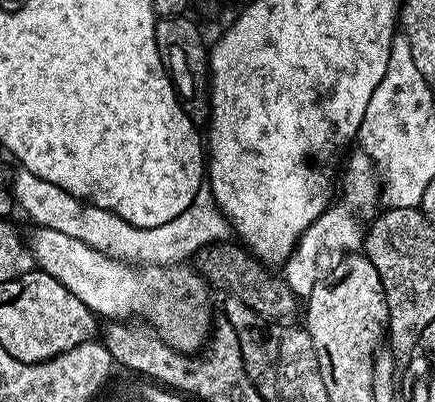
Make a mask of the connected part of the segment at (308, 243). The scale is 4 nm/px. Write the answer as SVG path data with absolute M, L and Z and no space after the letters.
M331 205L302 235L283 269L284 278L298 298L307 299L318 282L332 272L332 266L338 265L346 255L362 248L365 231L363 225L361 229L359 221L360 218L348 206Z

